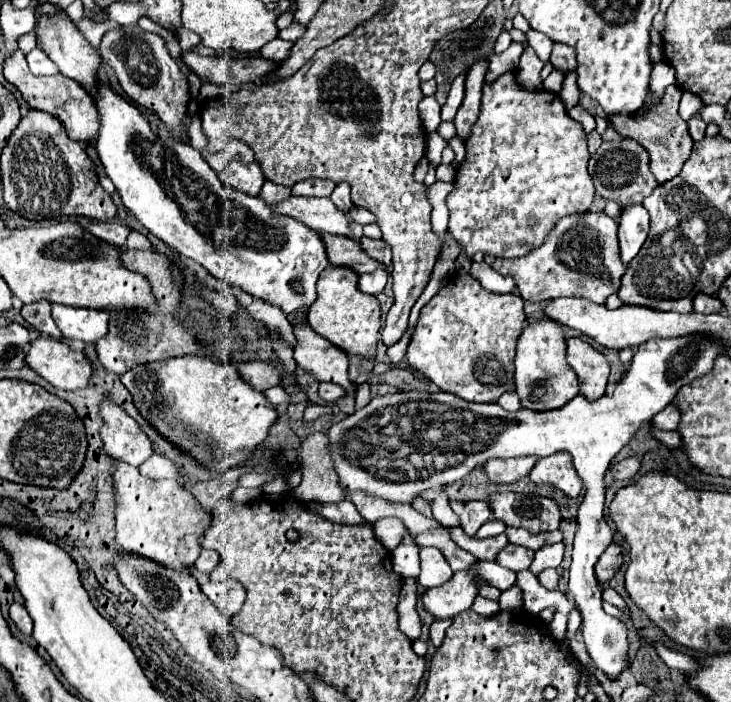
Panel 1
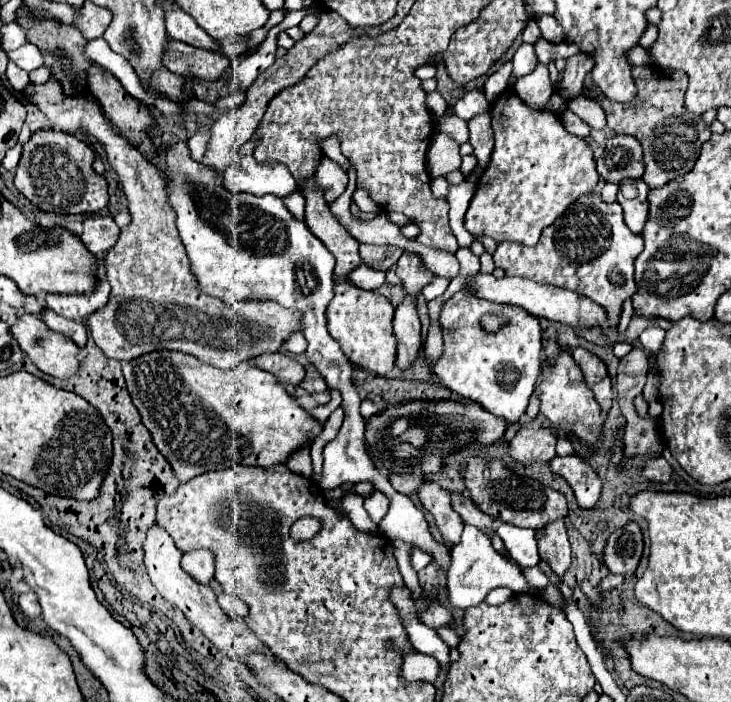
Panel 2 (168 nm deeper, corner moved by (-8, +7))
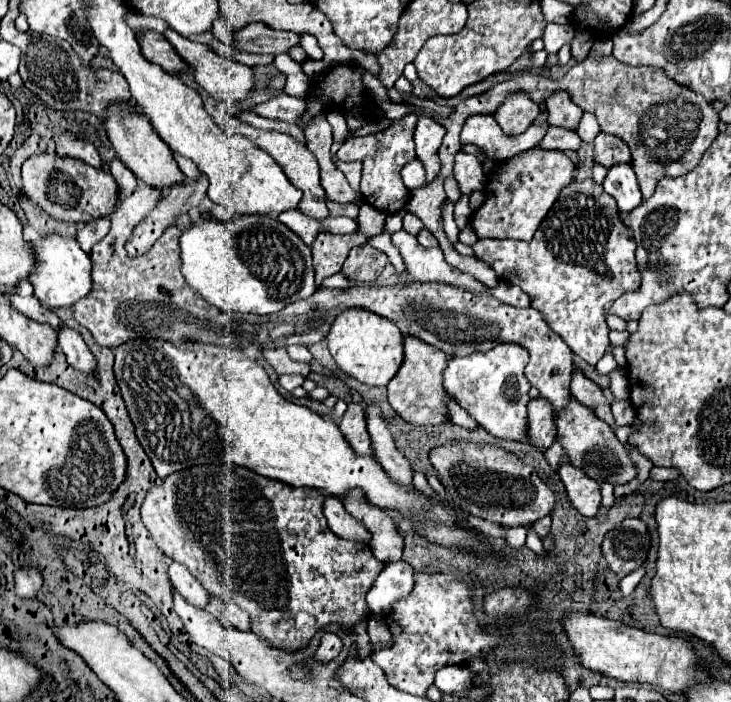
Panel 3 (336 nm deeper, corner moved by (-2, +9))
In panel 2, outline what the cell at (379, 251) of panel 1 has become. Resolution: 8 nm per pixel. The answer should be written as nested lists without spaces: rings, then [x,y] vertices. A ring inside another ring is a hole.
[[[360,244],[360,258],[362,264],[386,272],[392,268],[398,258],[402,256],[402,250],[396,246],[376,246],[376,244]]]

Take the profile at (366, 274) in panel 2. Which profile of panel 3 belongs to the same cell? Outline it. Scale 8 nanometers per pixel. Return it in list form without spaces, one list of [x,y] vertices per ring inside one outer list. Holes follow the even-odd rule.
[[[342,272],[336,274],[334,278],[326,278],[326,280],[322,282],[322,286],[326,286],[326,288],[350,288],[352,284],[354,284],[354,280],[350,280],[350,278],[344,276]]]

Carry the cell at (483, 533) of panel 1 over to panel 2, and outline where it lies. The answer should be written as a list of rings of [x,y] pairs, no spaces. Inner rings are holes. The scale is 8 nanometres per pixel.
[[[500,522],[496,534],[502,538],[512,560],[516,560],[522,566],[538,564],[538,548],[536,548],[534,530],[524,530],[524,528]]]

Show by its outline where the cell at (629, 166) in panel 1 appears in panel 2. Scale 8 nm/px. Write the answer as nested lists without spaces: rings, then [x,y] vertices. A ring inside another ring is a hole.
[[[616,134],[608,138],[602,156],[596,160],[598,174],[606,182],[622,182],[624,178],[638,180],[644,174],[644,160],[642,160],[642,146],[636,138]]]

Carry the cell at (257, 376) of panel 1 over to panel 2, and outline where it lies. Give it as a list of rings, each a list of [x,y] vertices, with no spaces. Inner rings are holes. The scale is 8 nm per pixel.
[[[272,352],[272,354],[260,354],[256,358],[256,366],[274,374],[276,378],[280,378],[282,382],[290,382],[290,384],[298,384],[304,380],[304,366],[296,360],[292,360],[288,354],[284,352]]]

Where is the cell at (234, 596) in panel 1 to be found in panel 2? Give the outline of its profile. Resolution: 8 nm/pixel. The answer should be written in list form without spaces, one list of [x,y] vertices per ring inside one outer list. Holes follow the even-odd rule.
[[[220,594],[220,596],[218,596],[218,602],[220,602],[220,606],[224,608],[224,612],[226,612],[228,616],[232,616],[232,618],[244,620],[244,618],[248,616],[248,606],[246,606],[242,600],[238,600],[238,598]]]

